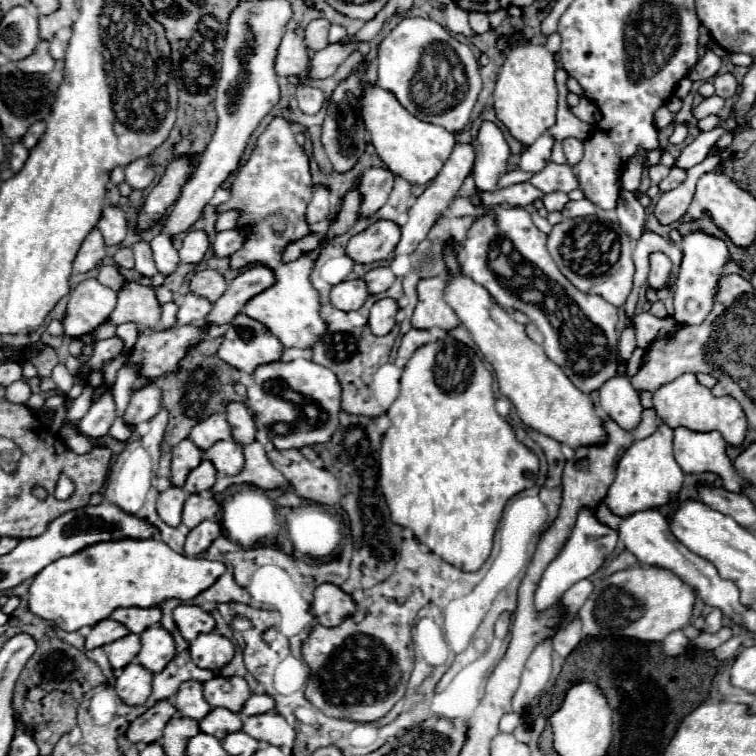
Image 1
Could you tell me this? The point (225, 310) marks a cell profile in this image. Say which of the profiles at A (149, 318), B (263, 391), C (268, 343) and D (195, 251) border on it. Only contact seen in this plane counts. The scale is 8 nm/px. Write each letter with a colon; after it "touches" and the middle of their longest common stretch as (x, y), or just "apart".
A: apart
B: apart
C: touches (234, 317)
D: apart

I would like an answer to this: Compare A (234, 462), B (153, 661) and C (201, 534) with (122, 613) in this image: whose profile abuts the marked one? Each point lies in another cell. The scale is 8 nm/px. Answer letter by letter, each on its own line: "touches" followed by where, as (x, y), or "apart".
A: apart
B: touches (148, 627)
C: apart

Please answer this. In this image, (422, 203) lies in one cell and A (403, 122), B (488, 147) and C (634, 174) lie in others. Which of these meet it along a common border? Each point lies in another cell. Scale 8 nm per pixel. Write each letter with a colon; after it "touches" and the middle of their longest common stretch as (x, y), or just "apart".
A: touches (444, 163)
B: touches (474, 159)
C: apart

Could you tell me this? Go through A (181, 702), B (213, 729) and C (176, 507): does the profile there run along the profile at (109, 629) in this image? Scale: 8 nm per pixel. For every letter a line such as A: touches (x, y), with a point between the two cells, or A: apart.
A: apart
B: apart
C: apart

